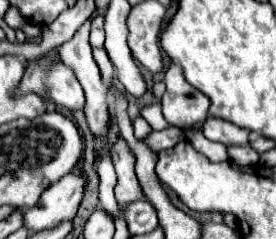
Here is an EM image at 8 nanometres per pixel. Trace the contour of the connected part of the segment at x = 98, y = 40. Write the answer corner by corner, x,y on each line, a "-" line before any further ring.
97,16
95,20
92,20
89,39
91,46
97,46
97,48
101,48
101,46
103,46
103,42
105,42
103,16

